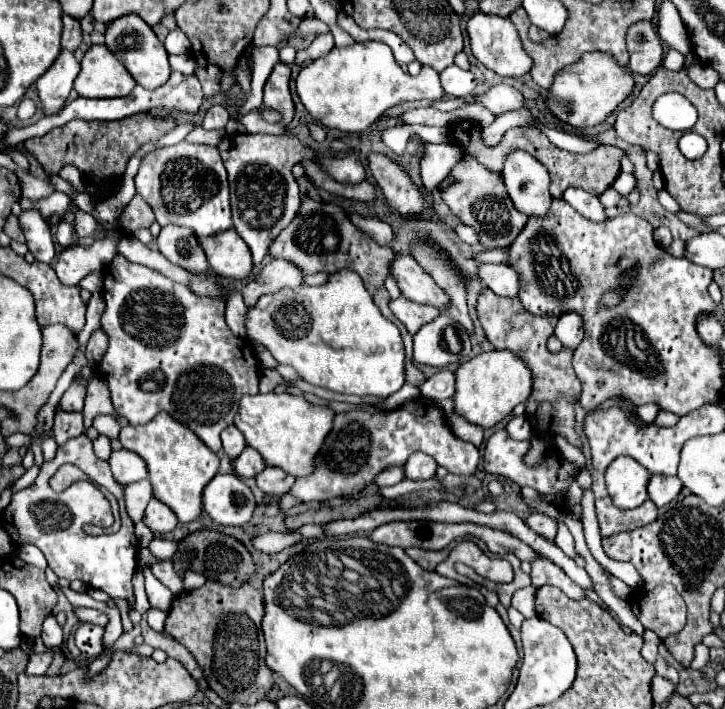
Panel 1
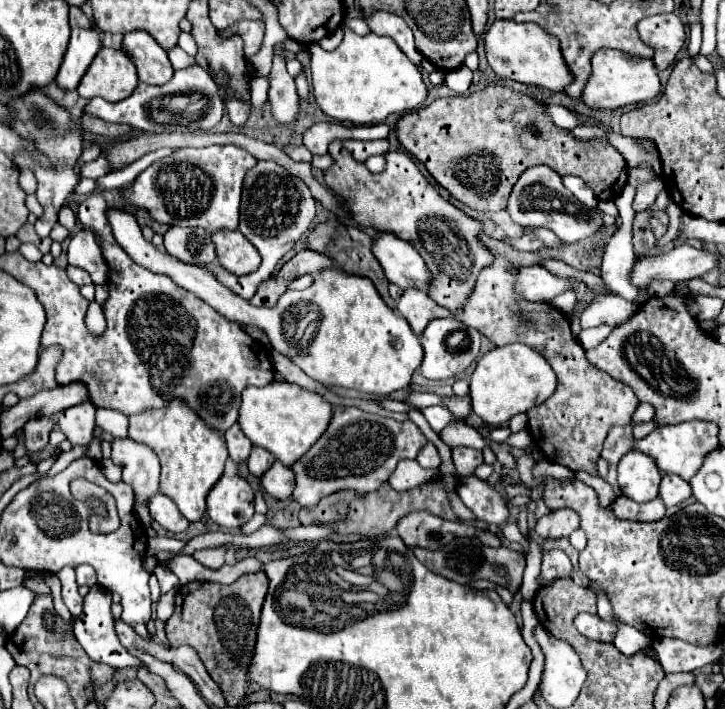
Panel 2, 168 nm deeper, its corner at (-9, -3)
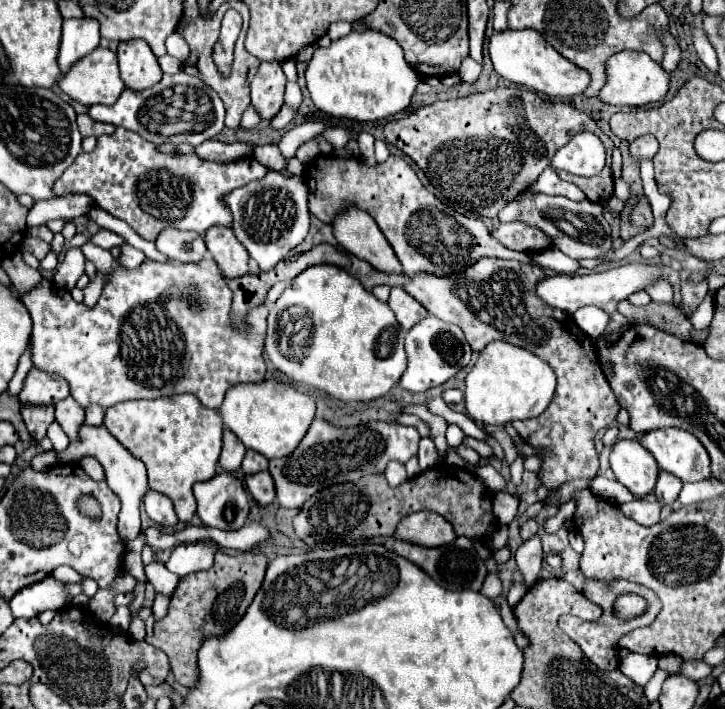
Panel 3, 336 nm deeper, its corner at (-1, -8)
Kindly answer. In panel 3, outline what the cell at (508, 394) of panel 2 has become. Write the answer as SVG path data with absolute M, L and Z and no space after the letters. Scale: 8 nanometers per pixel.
M491 342L465 378L465 406L477 424L503 426L511 420L529 420L543 414L555 394L555 372L539 356L507 342Z

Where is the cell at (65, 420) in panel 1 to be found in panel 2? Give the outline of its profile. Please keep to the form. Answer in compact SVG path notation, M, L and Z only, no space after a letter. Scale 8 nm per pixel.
M81 403L59 413L59 429L73 445L87 445L93 439L95 429L95 407L91 403Z

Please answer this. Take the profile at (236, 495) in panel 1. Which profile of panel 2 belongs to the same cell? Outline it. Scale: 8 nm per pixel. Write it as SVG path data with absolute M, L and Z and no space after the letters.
M223 475L207 495L209 517L227 529L245 525L253 517L253 489L251 485L235 475Z

